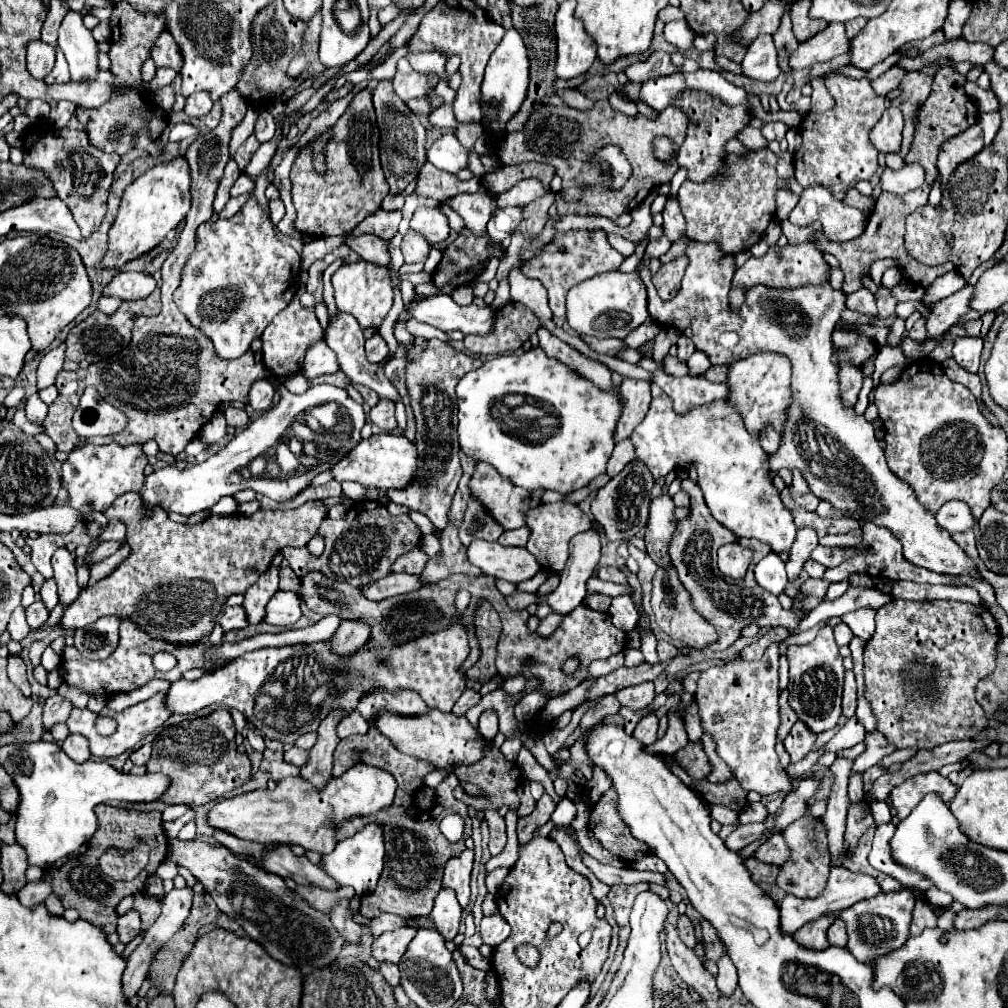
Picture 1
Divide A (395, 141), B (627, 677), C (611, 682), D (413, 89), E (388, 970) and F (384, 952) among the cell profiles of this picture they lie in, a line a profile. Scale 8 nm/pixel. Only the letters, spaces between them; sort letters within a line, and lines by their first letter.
A
B C
D
E
F

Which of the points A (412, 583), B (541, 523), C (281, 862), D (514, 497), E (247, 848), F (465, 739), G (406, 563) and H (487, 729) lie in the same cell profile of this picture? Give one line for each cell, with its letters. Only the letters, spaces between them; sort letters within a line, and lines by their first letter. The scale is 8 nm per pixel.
A
B
C E
D
F
G
H

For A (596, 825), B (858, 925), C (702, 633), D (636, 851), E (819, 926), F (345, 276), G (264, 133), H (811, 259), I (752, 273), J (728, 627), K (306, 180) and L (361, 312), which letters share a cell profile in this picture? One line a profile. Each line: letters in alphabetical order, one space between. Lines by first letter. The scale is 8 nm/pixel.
A D
B
C
E
F L
G
H I
J
K

